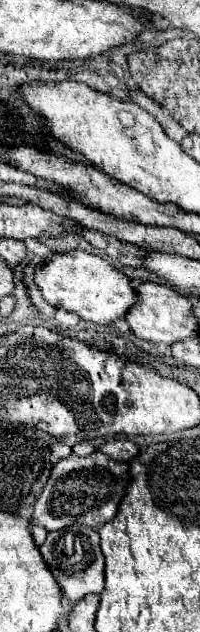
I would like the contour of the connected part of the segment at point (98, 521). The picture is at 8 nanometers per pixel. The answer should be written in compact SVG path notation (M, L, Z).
M94 451L88 457L70 455L66 459L60 459L52 469L46 487L34 503L32 523L44 527L46 531L56 531L70 525L88 525L98 529L102 527L102 523L114 519L118 503L126 493L126 485L128 463L118 463L108 455L102 455L100 451Z

